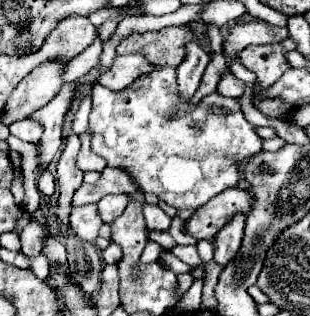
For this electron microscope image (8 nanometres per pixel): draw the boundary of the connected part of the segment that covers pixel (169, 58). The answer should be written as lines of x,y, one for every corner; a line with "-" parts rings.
189,24
169,26
155,32
132,34
124,38
116,48
117,55
145,52
153,66
173,66
177,68
185,58
185,46
197,40

